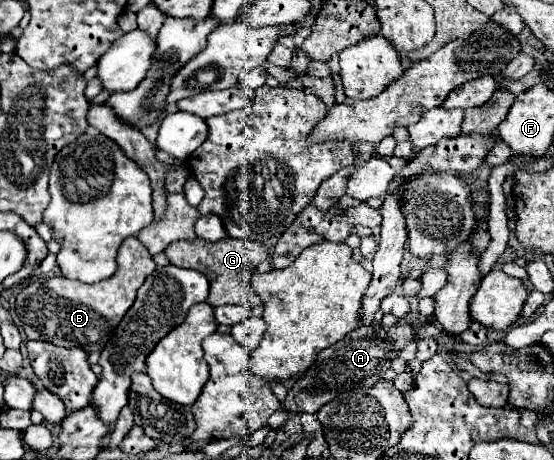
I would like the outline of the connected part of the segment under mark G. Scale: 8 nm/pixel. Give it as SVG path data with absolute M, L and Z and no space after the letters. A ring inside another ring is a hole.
M223 238L219 242L205 242L205 240L177 240L167 246L165 250L171 264L179 268L193 268L207 276L209 280L209 298L207 304L213 308L225 306L225 304L243 304L243 306L259 306L261 300L257 298L255 290L251 290L249 278L253 270L269 256L269 250L261 242L251 240L235 240L235 238Z

